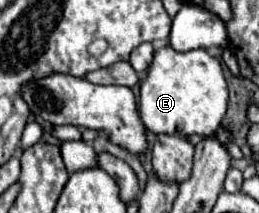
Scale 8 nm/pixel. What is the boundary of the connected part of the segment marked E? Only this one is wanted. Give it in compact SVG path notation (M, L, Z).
M164 46L154 52L152 66L140 82L138 112L144 126L154 134L210 136L222 122L228 106L228 88L222 66L206 50L176 52Z

